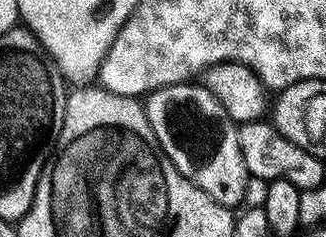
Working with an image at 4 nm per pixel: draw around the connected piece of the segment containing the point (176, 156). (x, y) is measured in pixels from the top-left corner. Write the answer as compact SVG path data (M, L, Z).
M186 81L150 92L144 100L145 112L160 147L175 167L224 207L235 209L244 202L251 178L239 145L240 128L205 86L195 84Z

